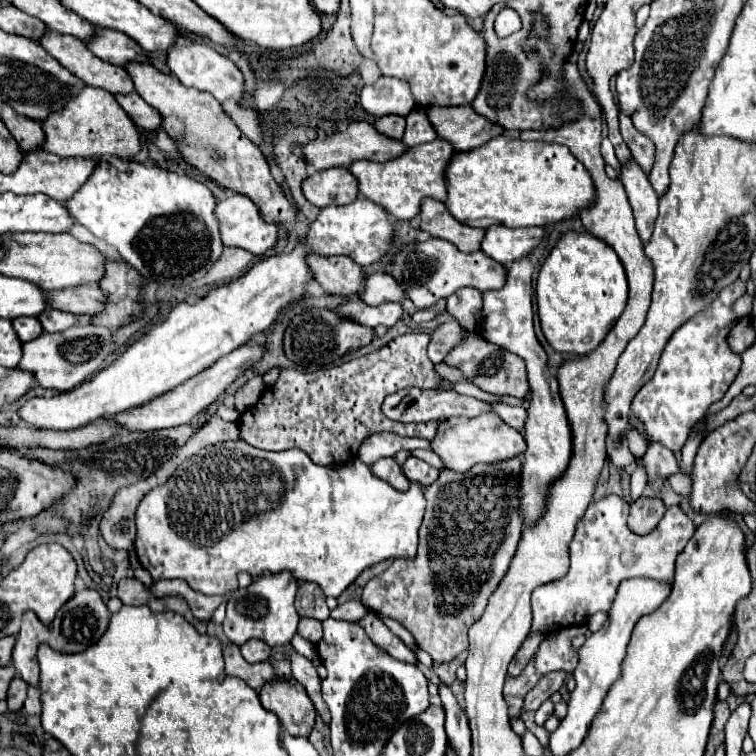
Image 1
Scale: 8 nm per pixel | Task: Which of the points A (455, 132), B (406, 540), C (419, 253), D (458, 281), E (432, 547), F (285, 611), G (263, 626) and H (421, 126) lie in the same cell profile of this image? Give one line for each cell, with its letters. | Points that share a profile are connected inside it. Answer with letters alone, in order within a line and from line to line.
A
B
C D
E
F G
H

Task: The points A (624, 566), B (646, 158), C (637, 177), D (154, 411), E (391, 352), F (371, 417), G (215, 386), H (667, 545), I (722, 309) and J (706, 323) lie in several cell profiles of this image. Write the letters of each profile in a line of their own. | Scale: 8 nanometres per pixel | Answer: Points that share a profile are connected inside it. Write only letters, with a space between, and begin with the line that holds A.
A H
B
C
D G
E F
I J

